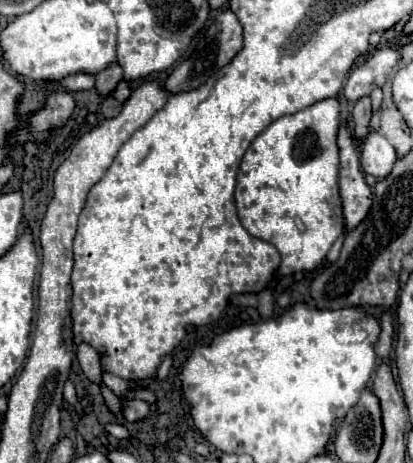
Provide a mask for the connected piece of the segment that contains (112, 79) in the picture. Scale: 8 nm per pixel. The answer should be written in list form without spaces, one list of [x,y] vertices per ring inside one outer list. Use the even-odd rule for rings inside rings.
[[[112,62],[112,66],[100,70],[100,74],[96,74],[96,90],[100,94],[110,94],[118,82],[122,80],[122,68],[118,62]]]

